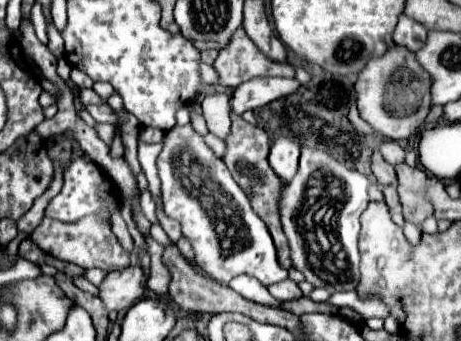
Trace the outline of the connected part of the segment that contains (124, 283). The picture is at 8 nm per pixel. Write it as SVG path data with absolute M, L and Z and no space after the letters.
M128 266L116 272L110 272L108 278L100 284L100 300L108 310L130 308L138 300L144 298L148 286L148 278L142 266Z

